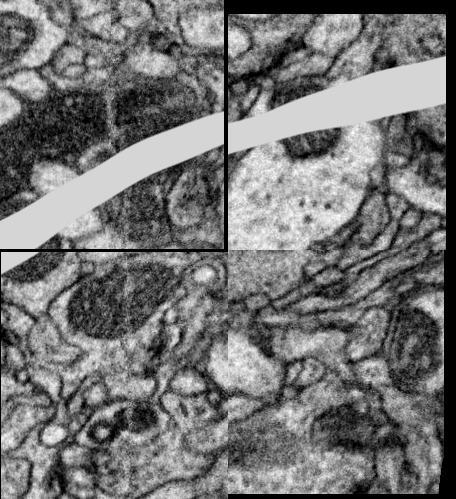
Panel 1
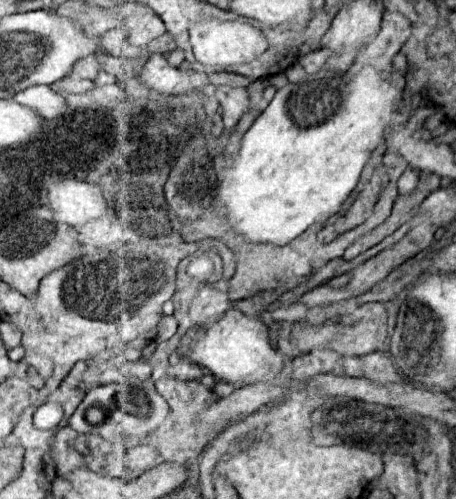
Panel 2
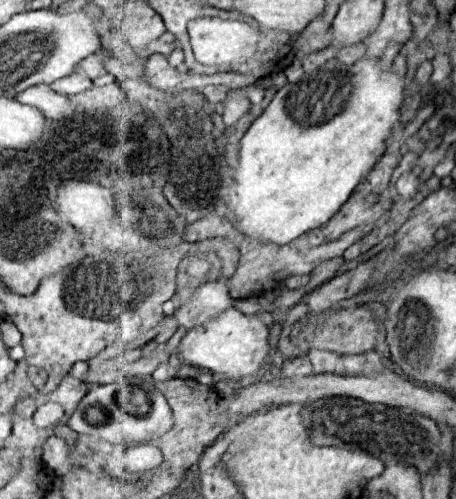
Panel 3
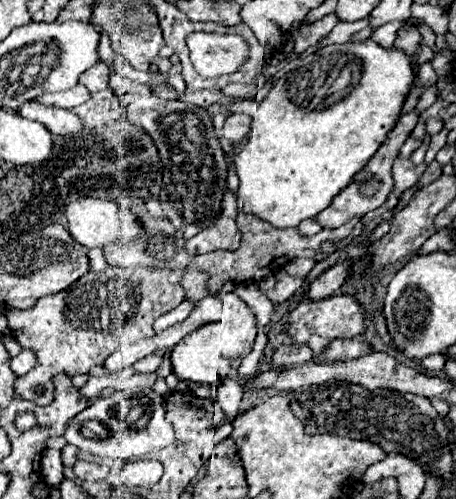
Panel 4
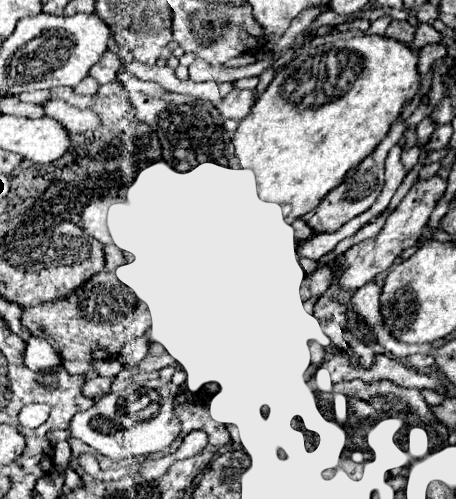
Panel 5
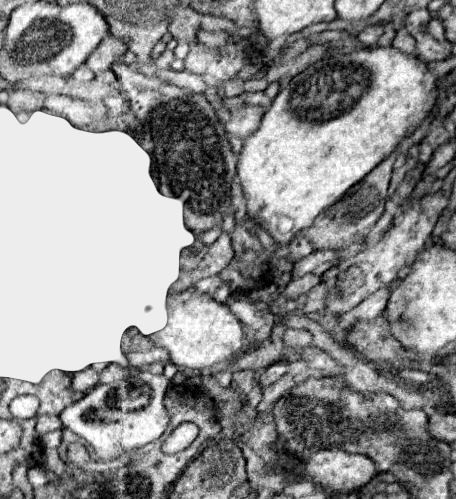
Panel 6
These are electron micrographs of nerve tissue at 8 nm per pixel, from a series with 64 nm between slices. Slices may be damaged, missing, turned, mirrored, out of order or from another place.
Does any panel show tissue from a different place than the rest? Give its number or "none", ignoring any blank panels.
none

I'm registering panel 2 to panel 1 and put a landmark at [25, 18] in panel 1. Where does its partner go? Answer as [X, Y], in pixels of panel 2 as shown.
[36, 34]

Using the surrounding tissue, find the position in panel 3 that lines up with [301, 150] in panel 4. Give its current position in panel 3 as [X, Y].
[300, 164]

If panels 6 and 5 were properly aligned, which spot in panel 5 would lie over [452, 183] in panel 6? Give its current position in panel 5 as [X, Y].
[448, 167]

